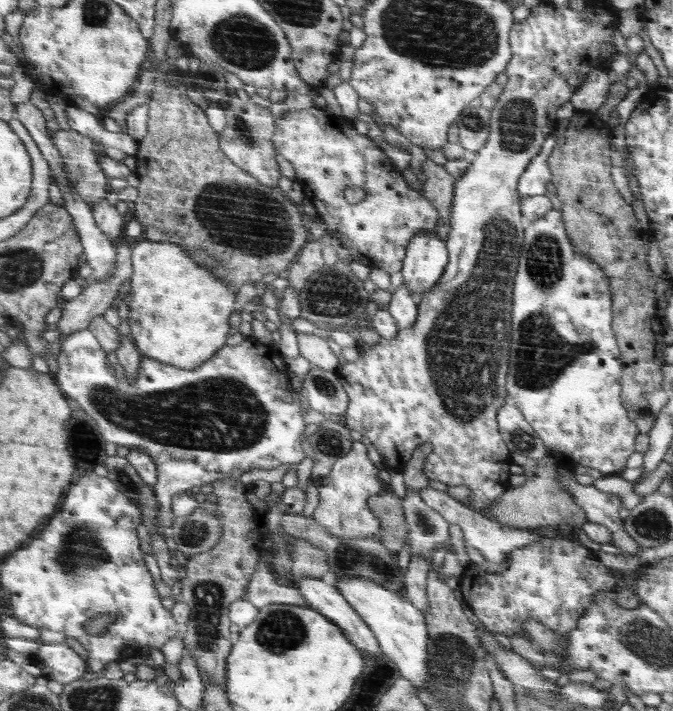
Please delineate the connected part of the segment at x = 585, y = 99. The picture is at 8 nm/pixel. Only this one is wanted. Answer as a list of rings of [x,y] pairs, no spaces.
[[[611,68],[594,70],[594,74],[590,74],[590,82],[586,82],[582,90],[578,90],[578,98],[574,98],[574,102],[571,102],[572,106],[576,111],[596,112],[605,101],[607,88],[618,81],[618,77]]]

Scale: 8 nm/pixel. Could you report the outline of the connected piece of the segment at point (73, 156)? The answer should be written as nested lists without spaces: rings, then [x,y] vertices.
[[[62,128],[53,134],[61,150],[71,187],[94,208],[111,192],[110,177],[102,169],[103,154],[96,152],[96,140],[77,130]]]

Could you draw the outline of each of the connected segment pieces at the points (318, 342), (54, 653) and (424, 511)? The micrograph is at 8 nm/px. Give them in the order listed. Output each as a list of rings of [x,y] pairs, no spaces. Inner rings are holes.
[[[295,331],[295,333],[300,355],[304,359],[309,360],[312,366],[315,365],[321,370],[337,371],[339,360],[334,349],[328,346],[328,341],[322,339],[316,332],[300,333],[300,331]]]
[[[65,641],[61,644],[45,644],[36,657],[44,675],[64,685],[80,680],[89,672],[88,661]]]
[[[406,489],[404,496],[404,512],[406,522],[410,527],[410,548],[415,555],[429,556],[434,549],[441,548],[449,540],[449,521],[441,514],[438,514],[420,498],[415,491]]]

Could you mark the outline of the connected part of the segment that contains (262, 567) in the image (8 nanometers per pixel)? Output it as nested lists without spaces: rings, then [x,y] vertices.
[[[266,548],[260,556],[258,570],[252,574],[250,582],[245,588],[244,598],[256,608],[268,606],[269,604],[289,604],[307,606],[307,600],[295,591],[282,590],[274,580],[271,573],[270,558],[266,554],[270,548]]]

